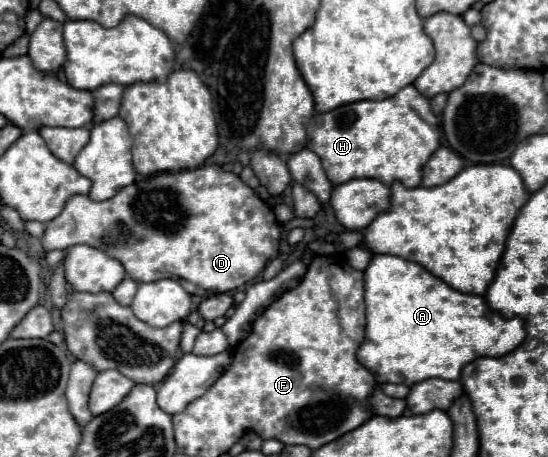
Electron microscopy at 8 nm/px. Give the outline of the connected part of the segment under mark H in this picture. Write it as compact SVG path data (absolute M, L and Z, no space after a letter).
M414 85L404 87L388 99L356 101L328 113L314 113L306 133L306 147L320 157L332 185L356 177L370 177L384 185L400 181L406 187L418 187L426 161L440 145L438 119L430 111L430 101Z

